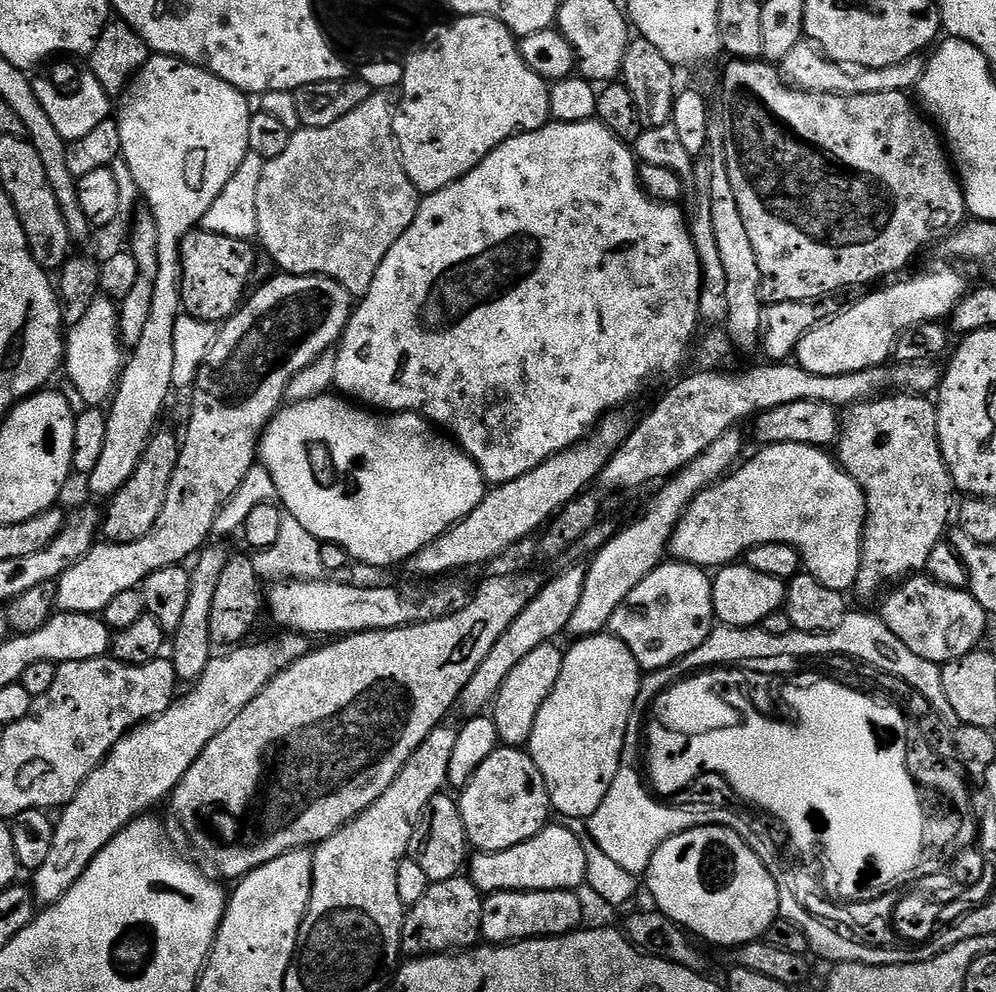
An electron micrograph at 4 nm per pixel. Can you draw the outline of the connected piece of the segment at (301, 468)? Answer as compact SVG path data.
M325 394L313 400L303 400L297 404L289 403L281 407L260 437L258 460L263 468L270 470L270 478L276 487L279 503L287 515L302 522L302 526L310 530L314 539L325 544L342 546L355 563L357 560L358 563L369 564L372 568L388 568L391 564L403 565L411 556L418 554L418 550L430 546L430 542L437 540L444 532L449 532L459 520L466 519L483 502L486 495L486 481L480 472L480 467L460 449L455 440L449 438L443 431L437 430L424 417L417 416L415 412L377 414L340 394Z

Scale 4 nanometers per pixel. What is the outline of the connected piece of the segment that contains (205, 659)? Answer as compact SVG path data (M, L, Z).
M205 547L191 565L190 598L186 598L186 611L182 613L182 622L178 622L176 631L170 640L170 659L176 671L177 681L180 682L199 680L214 655L214 645L210 638L210 609L214 606L214 593L218 590L222 570L226 570L230 552L229 549L212 547Z

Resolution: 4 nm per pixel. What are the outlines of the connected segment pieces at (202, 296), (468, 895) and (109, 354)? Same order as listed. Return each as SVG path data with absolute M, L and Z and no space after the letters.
M203 226L197 227L186 238L180 240L180 265L182 266L182 302L183 311L195 320L207 324L223 325L224 321L232 319L232 315L239 312L240 305L246 299L244 287L252 280L256 272L257 249L239 240L235 234L214 234L207 232Z
M461 874L446 882L429 883L426 894L405 911L400 950L405 957L439 956L475 948L482 937L482 906L485 897Z
M98 298L92 303L90 310L86 310L84 317L67 329L63 371L68 371L72 388L85 400L85 405L104 406L115 393L125 363L126 352L120 338L120 314L117 305L111 299Z

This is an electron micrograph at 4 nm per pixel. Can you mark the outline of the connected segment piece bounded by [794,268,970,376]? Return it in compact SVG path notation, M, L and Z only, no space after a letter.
M940 268L937 272L924 272L921 276L912 276L909 280L902 281L901 284L891 284L884 286L889 286L889 288L884 288L881 292L872 292L869 296L862 297L857 304L850 305L845 312L838 313L833 320L825 319L815 328L811 328L802 338L802 342L798 342L794 353L795 363L810 374L822 374L823 376L850 374L867 368L887 365L893 359L896 343L903 332L919 324L947 321L958 306L958 302L962 302L970 292L967 278L952 268Z

